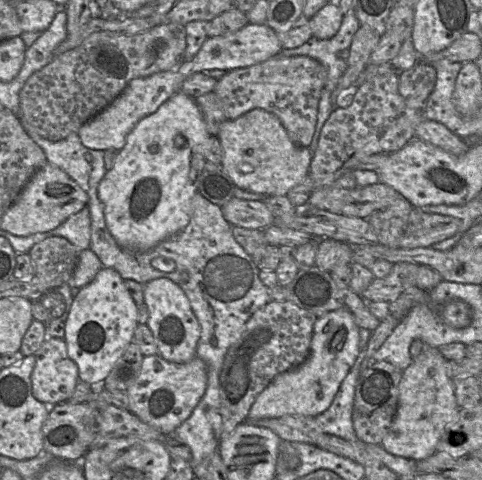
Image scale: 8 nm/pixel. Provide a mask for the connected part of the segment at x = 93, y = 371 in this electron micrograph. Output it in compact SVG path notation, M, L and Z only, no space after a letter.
M103 267L95 278L74 297L65 324L64 341L68 356L78 367L79 381L93 387L100 387L110 371L123 355L127 346L133 342L137 322L138 307L124 284L119 273L112 268Z

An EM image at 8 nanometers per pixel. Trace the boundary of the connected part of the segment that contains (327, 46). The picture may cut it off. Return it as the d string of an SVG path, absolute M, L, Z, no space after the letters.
M355 10L349 11L349 13L343 16L342 23L339 30L336 33L336 35L333 36L332 38L321 40L321 39L312 37L303 45L297 48L282 49L281 51L282 56L308 56L310 58L313 58L317 60L326 70L326 81L321 91L321 95L319 99L315 131L311 139L311 143L309 145L309 149L311 153L313 153L316 150L322 127L333 110L333 105L331 103L331 93L335 89L338 80L340 79L340 77L342 76L342 74L344 73L346 69L346 60L341 58L340 52L342 52L343 50L349 49L352 42L352 38L360 26L361 26L360 22L357 16L355 15Z

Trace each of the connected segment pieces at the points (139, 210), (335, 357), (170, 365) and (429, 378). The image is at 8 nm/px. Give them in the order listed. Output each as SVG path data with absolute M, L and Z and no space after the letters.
M180 90L129 132L113 167L98 185L106 226L121 246L145 251L188 225L210 137L195 99Z
M334 310L314 323L310 352L298 367L278 374L260 393L247 420L278 418L284 415L316 417L331 405L344 378L360 353L360 328L345 310Z
M160 355L144 356L140 373L127 389L129 411L166 436L190 417L207 387L207 367L198 356L185 363L174 363Z
M426 346L402 372L396 415L381 445L390 454L419 461L433 455L446 430L456 421L460 407L448 375L446 359L438 348Z

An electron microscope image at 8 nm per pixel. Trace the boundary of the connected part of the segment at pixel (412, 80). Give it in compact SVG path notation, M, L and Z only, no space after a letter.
M421 61L399 72L398 89L407 106L413 109L423 109L427 98L434 89L436 78L435 68Z

